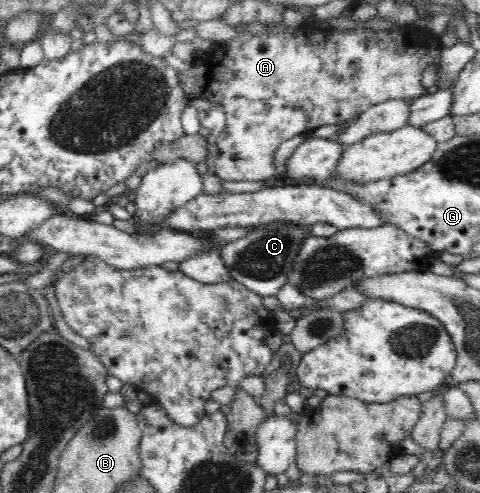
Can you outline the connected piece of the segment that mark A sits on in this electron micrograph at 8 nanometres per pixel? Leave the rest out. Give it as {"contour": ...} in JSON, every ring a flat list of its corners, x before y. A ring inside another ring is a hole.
{"contour":[[394,25,393,30,385,30,379,32,372,31,333,31,323,27,323,30,327,30,325,35,325,47,321,47,321,41,315,41,315,47,295,47,293,41,297,36,298,31,293,31,289,28,283,31,277,31,275,33,263,32,260,35,251,35,250,33,239,33,239,35,226,44,213,46,213,49,208,52,199,52,197,59,190,65,191,67,185,73,179,73,179,80,183,83,183,89,185,90,185,97,187,101,191,101,195,98,206,99,210,101,211,107,208,111,214,108,216,104,222,105,227,118,227,124,224,131,216,138,216,144,219,149,218,156,213,157,210,162,215,166,215,175,217,175,223,181,262,181,271,179,276,175,275,172,275,153,279,149,279,145,283,141,289,141,289,139,297,138,301,139,303,135,315,131,319,127,325,125,344,125,346,126,353,121,357,116,367,111,367,109,374,105,383,103,387,100,401,99,401,98,418,98,425,93,429,93,429,89,425,89,421,79,423,77,423,71,429,66,429,63,435,59,435,63,438,64,437,81,433,87,433,91,444,90,447,88,453,89,453,85,443,83,440,80,440,68,441,68,441,47,439,36,433,36,428,32,419,29,415,25,399,26]]}

